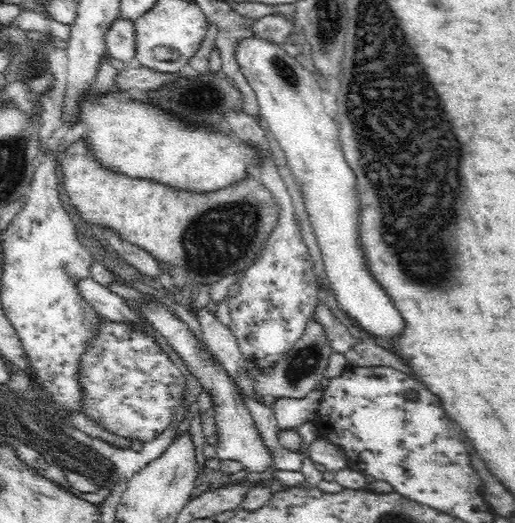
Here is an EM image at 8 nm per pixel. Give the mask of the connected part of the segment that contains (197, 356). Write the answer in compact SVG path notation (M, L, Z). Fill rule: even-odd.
M148 301L137 304L140 315L148 324L152 326L162 340L166 340L174 350L184 360L188 370L199 380L206 392L212 397L214 402L214 419L216 423L218 442L214 449L218 452L218 457L222 460L238 461L243 468L250 473L270 472L270 468L275 468L273 453L264 445L258 428L254 423L252 414L241 397L238 385L232 381L222 363L216 359L214 354L208 353L192 329L186 325L177 315L168 308L166 303L158 301Z

